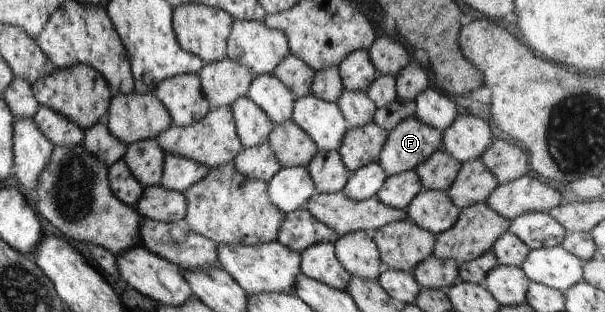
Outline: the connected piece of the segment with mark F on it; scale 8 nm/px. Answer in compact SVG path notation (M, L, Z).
M411 117L388 132L378 162L385 175L393 177L405 171L416 170L435 151L441 149L442 131Z

